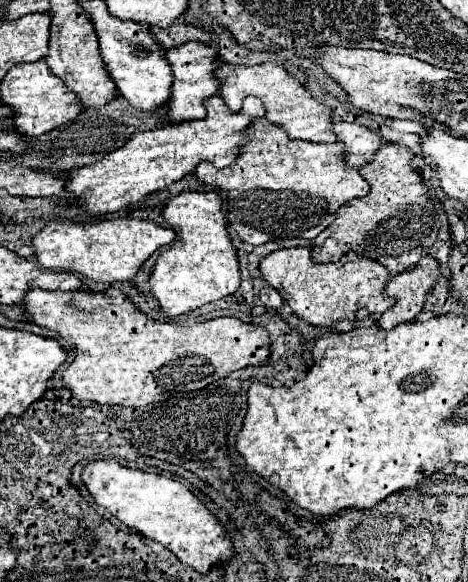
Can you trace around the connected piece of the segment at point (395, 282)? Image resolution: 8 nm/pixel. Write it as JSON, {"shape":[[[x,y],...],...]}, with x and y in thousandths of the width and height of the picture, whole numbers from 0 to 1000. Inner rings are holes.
{"shape":[[[902,440],[893,454],[868,460],[850,474],[838,474],[825,488],[821,505],[842,512],[846,522],[803,550],[808,560],[821,567],[838,567],[859,553],[880,550],[902,533],[910,505],[932,488],[936,471],[936,450],[923,440]]]}

